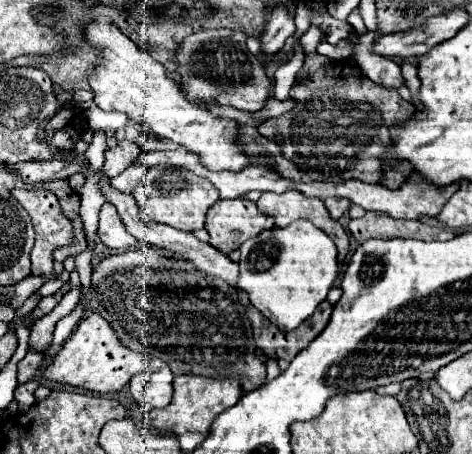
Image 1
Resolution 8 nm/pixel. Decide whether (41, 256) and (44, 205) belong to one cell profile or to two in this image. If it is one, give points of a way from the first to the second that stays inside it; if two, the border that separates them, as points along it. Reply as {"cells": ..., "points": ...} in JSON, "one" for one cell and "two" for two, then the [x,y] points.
{"cells":"one","points":[[44,224],[38,215]]}

